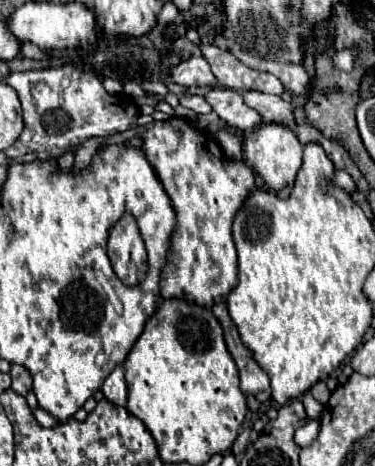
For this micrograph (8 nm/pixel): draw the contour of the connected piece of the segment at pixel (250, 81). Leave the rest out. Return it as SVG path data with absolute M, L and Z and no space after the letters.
M200 44L200 50L202 50L202 56L208 60L220 86L240 90L240 92L262 90L268 94L282 94L284 88L276 76L248 68L232 52L220 50L214 44Z

